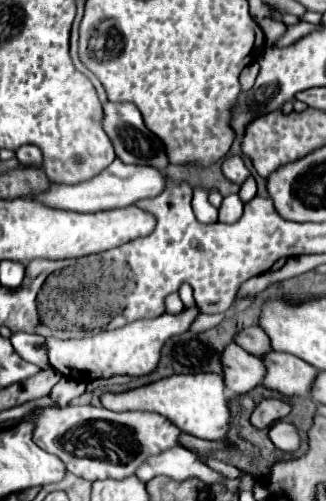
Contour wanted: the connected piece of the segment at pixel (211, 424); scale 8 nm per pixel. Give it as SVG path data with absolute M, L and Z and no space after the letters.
M194 374L194 376L170 376L156 380L152 384L126 390L126 392L104 392L100 396L100 404L108 410L146 410L166 416L174 426L178 426L184 434L202 438L202 440L224 440L228 432L230 410L224 396L224 382L220 374Z

